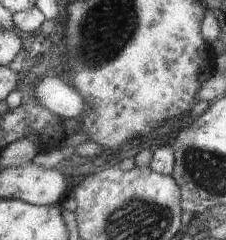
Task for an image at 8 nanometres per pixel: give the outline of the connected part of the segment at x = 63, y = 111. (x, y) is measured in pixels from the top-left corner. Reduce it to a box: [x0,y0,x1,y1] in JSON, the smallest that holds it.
[35,73,86,119]

